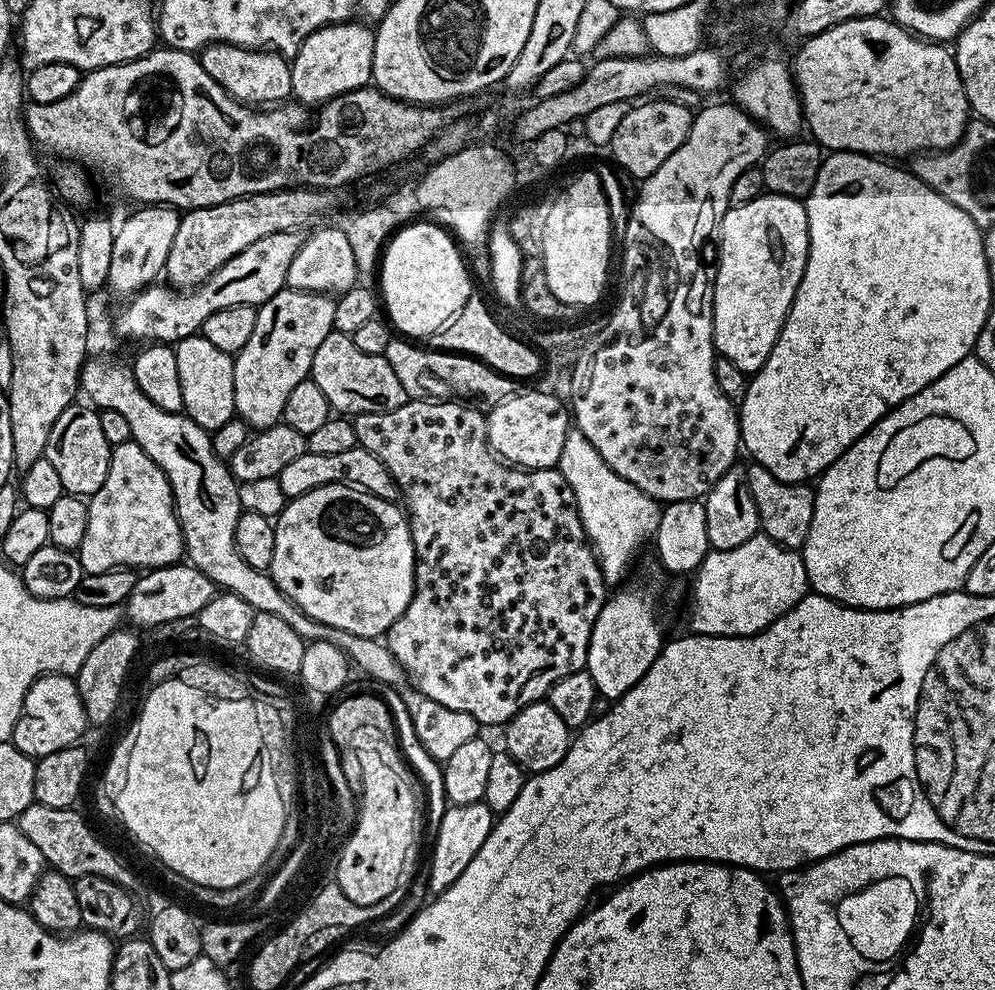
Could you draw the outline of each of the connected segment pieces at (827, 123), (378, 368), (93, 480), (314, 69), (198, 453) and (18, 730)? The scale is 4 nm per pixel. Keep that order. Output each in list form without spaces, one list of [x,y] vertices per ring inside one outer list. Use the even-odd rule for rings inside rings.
[[[887,15],[867,16],[866,18],[854,18],[842,22],[838,26],[830,26],[830,30],[822,30],[822,34],[810,36],[799,45],[796,52],[796,64],[794,63],[794,83],[800,98],[802,120],[809,128],[811,139],[820,145],[821,149],[832,152],[863,152],[864,155],[873,158],[896,158],[892,156],[915,157],[917,154],[927,154],[933,150],[947,150],[960,143],[964,128],[970,119],[970,109],[966,90],[962,86],[962,78],[958,74],[956,57],[948,52],[943,43],[926,40],[922,36],[903,28],[901,24],[889,18]]]
[[[333,330],[322,346],[318,346],[310,378],[318,382],[322,394],[326,394],[326,402],[330,402],[332,409],[340,414],[393,412],[410,399],[406,390],[402,390],[402,382],[398,382],[394,370],[390,370],[390,362],[386,362],[384,356],[362,354],[346,332]]]
[[[73,402],[66,406],[66,410],[58,414],[58,422],[50,426],[50,438],[46,438],[43,459],[54,465],[67,495],[90,498],[102,490],[102,482],[106,482],[113,445],[108,444],[102,434],[99,411],[91,403],[80,403]]]
[[[349,22],[346,24],[327,24],[324,28],[314,30],[314,34],[310,34],[310,38],[306,38],[306,42],[302,42],[302,46],[298,50],[298,54],[291,57],[292,65],[292,96],[299,103],[305,106],[319,106],[325,104],[328,100],[333,100],[335,96],[346,94],[350,90],[358,90],[359,88],[369,87],[372,78],[372,63],[374,62],[374,42],[376,41],[376,33],[367,23],[364,22]]]
[[[94,356],[85,359],[84,366],[80,369],[80,388],[83,395],[85,392],[89,396],[85,397],[97,409],[118,410],[118,414],[124,415],[126,423],[130,425],[134,443],[142,446],[142,450],[146,450],[146,454],[150,454],[152,461],[166,474],[172,491],[172,502],[176,505],[176,517],[184,535],[187,563],[202,570],[206,578],[216,583],[217,589],[233,592],[238,594],[238,598],[242,598],[242,602],[250,602],[253,612],[278,614],[278,618],[282,618],[282,622],[287,622],[289,626],[294,626],[294,630],[298,630],[298,634],[306,642],[325,640],[338,646],[355,667],[357,664],[366,675],[373,676],[376,682],[403,685],[406,677],[402,666],[398,658],[390,654],[383,639],[355,636],[346,630],[326,626],[306,616],[289,596],[284,595],[268,572],[254,570],[254,566],[250,566],[250,562],[246,562],[246,558],[238,554],[234,530],[242,511],[240,484],[232,477],[227,463],[214,450],[210,433],[195,424],[184,412],[167,412],[154,406],[154,402],[150,402],[150,398],[142,394],[127,363],[118,364],[104,356]]]
[[[44,673],[27,690],[23,710],[10,742],[16,749],[37,760],[55,750],[73,747],[88,727],[88,716],[82,706],[75,679],[65,673]]]

